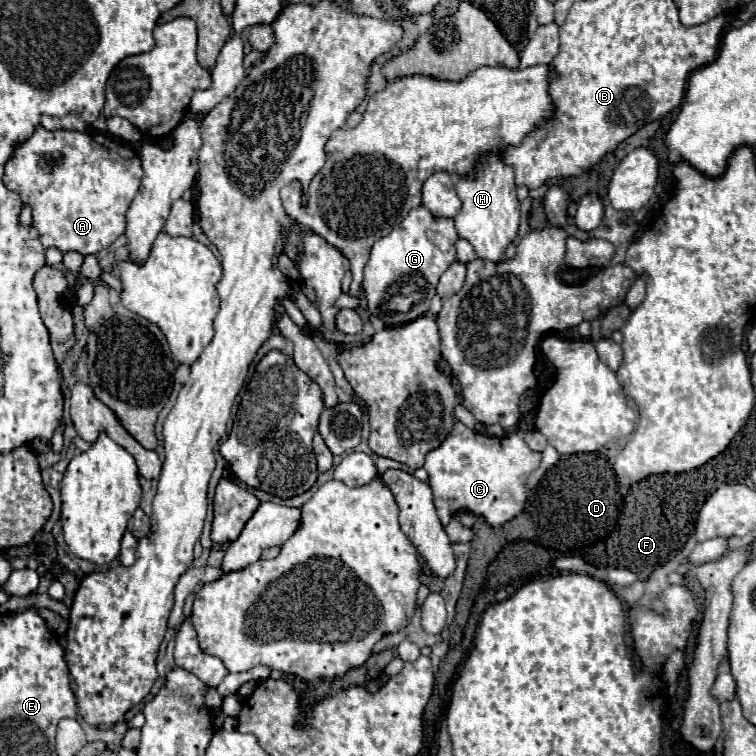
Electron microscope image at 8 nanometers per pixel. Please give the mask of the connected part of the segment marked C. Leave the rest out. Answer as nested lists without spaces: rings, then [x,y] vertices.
[[[456,421],[448,441],[444,441],[440,449],[428,453],[424,463],[424,469],[430,475],[428,483],[432,487],[442,525],[446,525],[458,511],[482,515],[492,527],[502,527],[504,523],[512,521],[526,507],[530,495],[526,479],[538,467],[538,461],[540,453],[530,451],[518,433],[488,437]]]

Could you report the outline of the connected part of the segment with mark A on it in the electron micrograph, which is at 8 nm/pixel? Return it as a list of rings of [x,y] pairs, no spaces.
[[[38,125],[34,135],[26,143],[18,145],[16,155],[6,163],[4,183],[20,195],[22,203],[32,207],[32,225],[38,229],[40,241],[46,249],[58,247],[64,253],[78,251],[90,255],[106,249],[124,233],[124,215],[140,189],[140,177],[140,159],[126,143],[118,143],[106,133],[46,131]]]

